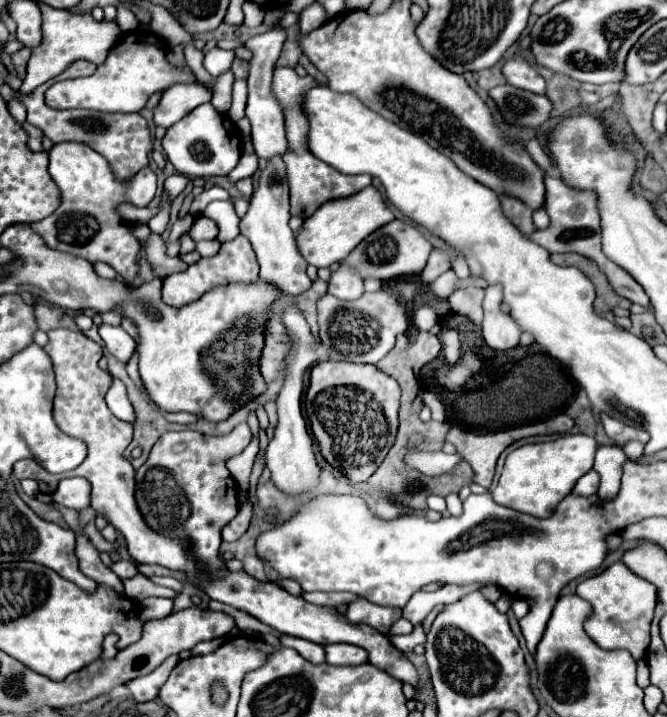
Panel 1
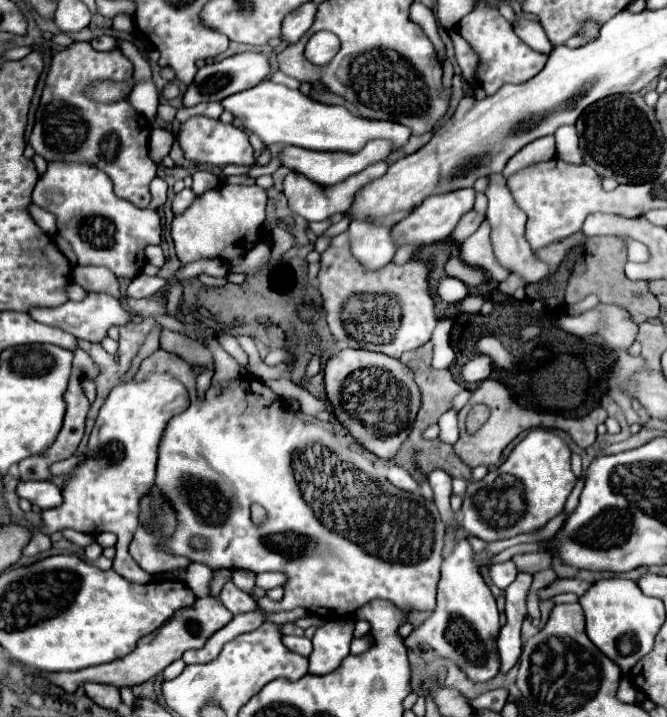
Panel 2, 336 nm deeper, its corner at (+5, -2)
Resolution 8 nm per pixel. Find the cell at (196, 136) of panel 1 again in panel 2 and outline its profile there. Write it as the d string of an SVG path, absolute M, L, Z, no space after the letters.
M192 116L186 122L180 124L178 130L178 144L184 152L184 158L194 162L196 166L250 166L254 164L252 156L252 146L248 142L248 134L234 126L234 124L224 124L222 120L212 120L208 116Z

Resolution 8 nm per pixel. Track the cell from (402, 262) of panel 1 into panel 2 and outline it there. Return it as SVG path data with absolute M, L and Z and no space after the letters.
M464 188L464 190L454 190L454 192L448 192L448 194L438 194L438 196L430 196L426 198L408 218L404 218L402 222L398 222L394 228L392 228L392 238L396 240L396 246L402 248L402 246L426 246L426 244L436 244L436 242L442 242L446 240L454 226L458 224L460 216L470 212L472 206L474 206L474 196L476 196L476 190L472 188Z

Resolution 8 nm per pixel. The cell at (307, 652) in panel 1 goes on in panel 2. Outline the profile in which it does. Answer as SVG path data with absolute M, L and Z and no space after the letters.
M282 636L282 644L300 656L310 656L312 642L304 636Z

